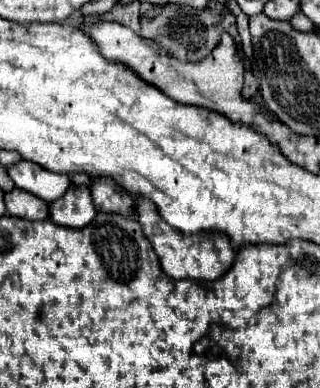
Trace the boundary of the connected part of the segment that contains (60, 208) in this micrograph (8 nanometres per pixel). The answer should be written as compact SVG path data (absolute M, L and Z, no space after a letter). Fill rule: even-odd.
M71 185L63 197L49 203L53 223L65 227L85 227L87 221L95 217L95 207L91 203L91 193L87 185Z

